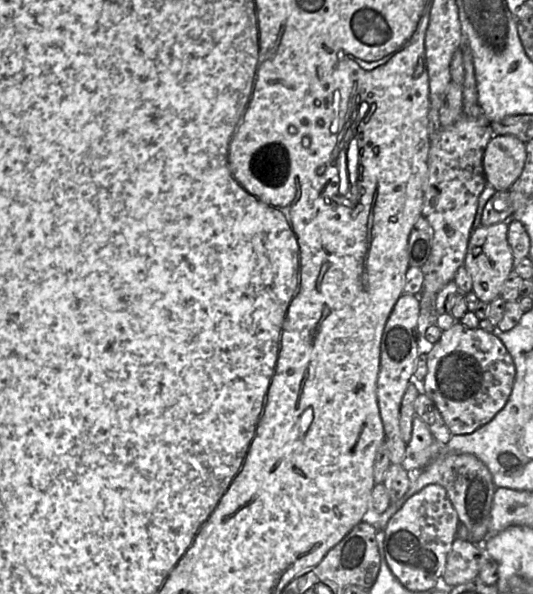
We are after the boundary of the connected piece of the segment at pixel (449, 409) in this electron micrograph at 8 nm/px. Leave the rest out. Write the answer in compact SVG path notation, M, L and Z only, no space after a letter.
M457 321L451 328L442 332L440 339L424 350L427 362L427 375L420 385L436 405L452 435L470 434L490 422L506 405L511 394L516 369L508 350L495 333L482 329L470 329Z

